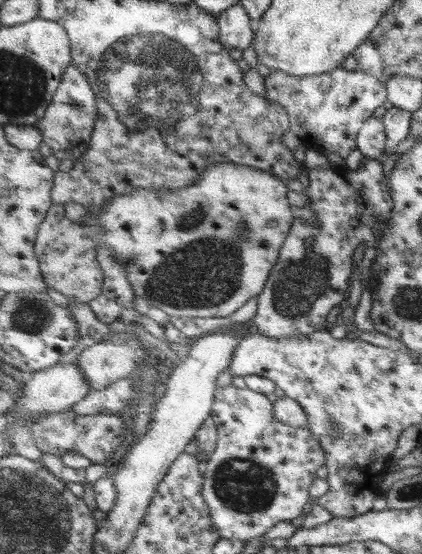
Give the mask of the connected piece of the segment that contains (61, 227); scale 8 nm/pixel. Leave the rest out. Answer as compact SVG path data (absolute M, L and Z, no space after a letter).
M53 204L38 232L35 254L40 263L43 278L49 288L65 295L68 302L90 304L103 294L104 271L97 260L96 243L89 238L83 226L65 217L64 206Z

